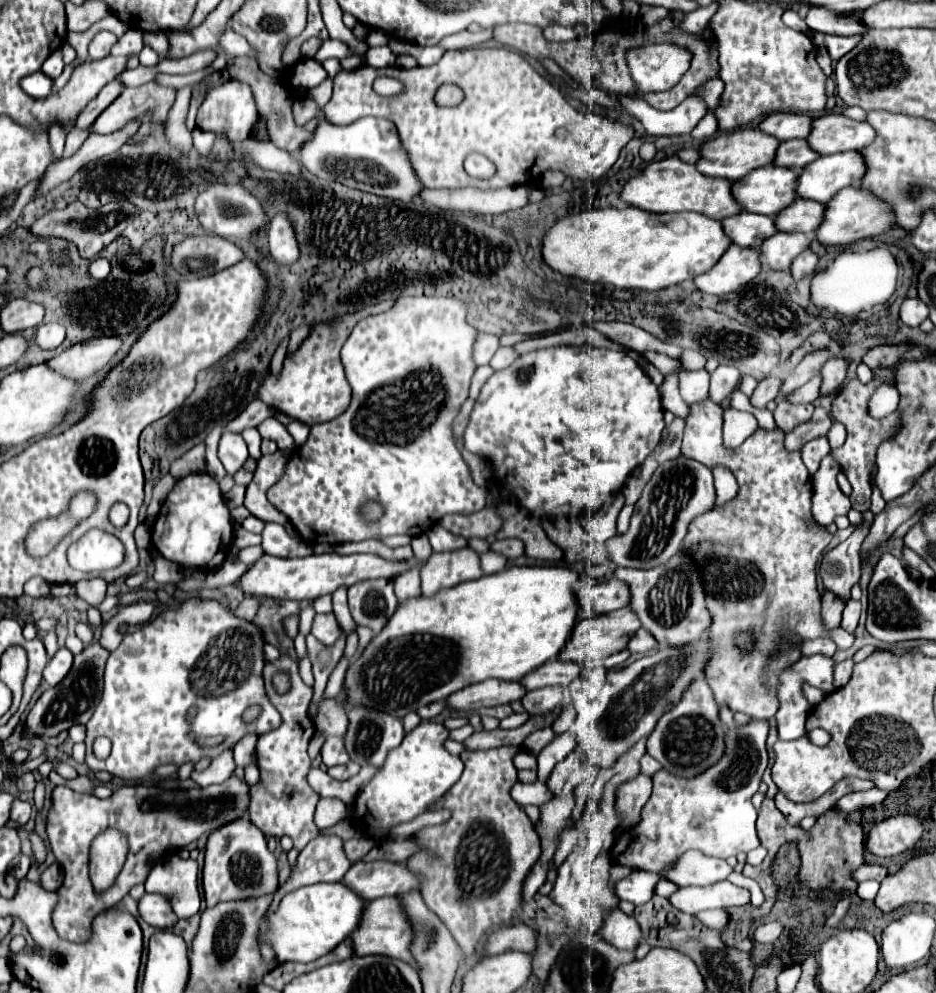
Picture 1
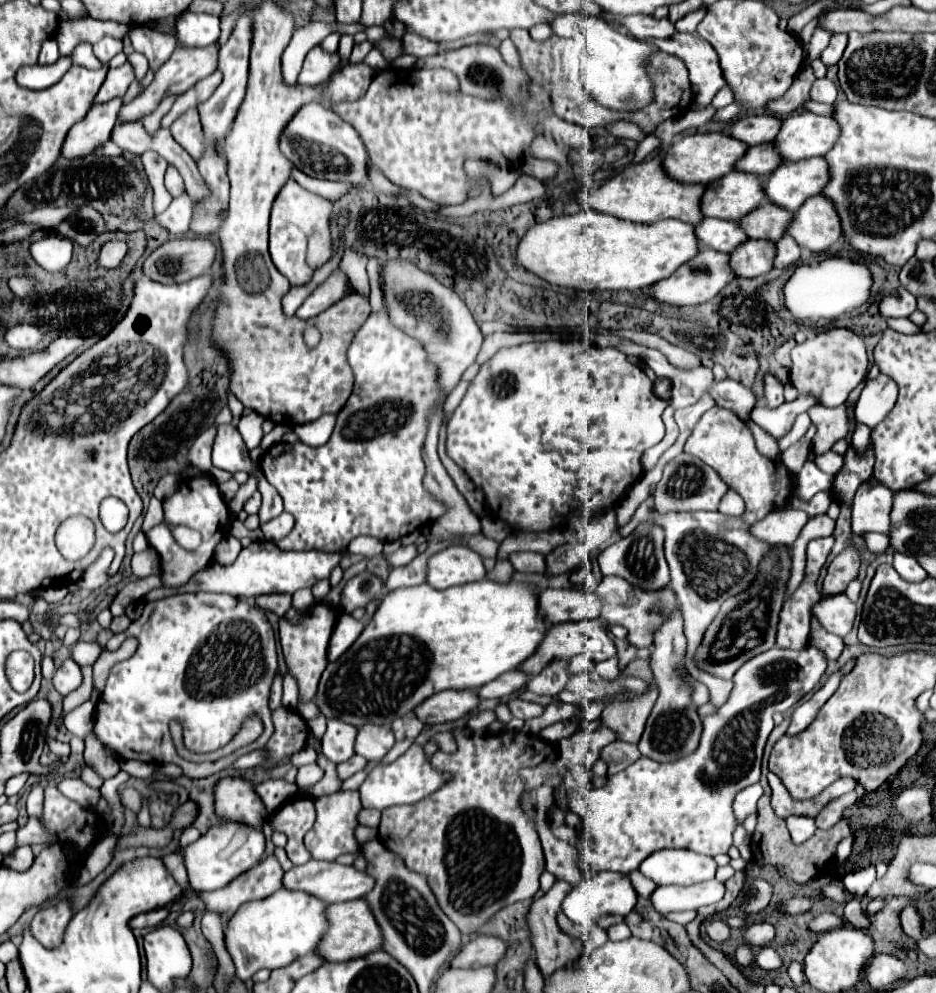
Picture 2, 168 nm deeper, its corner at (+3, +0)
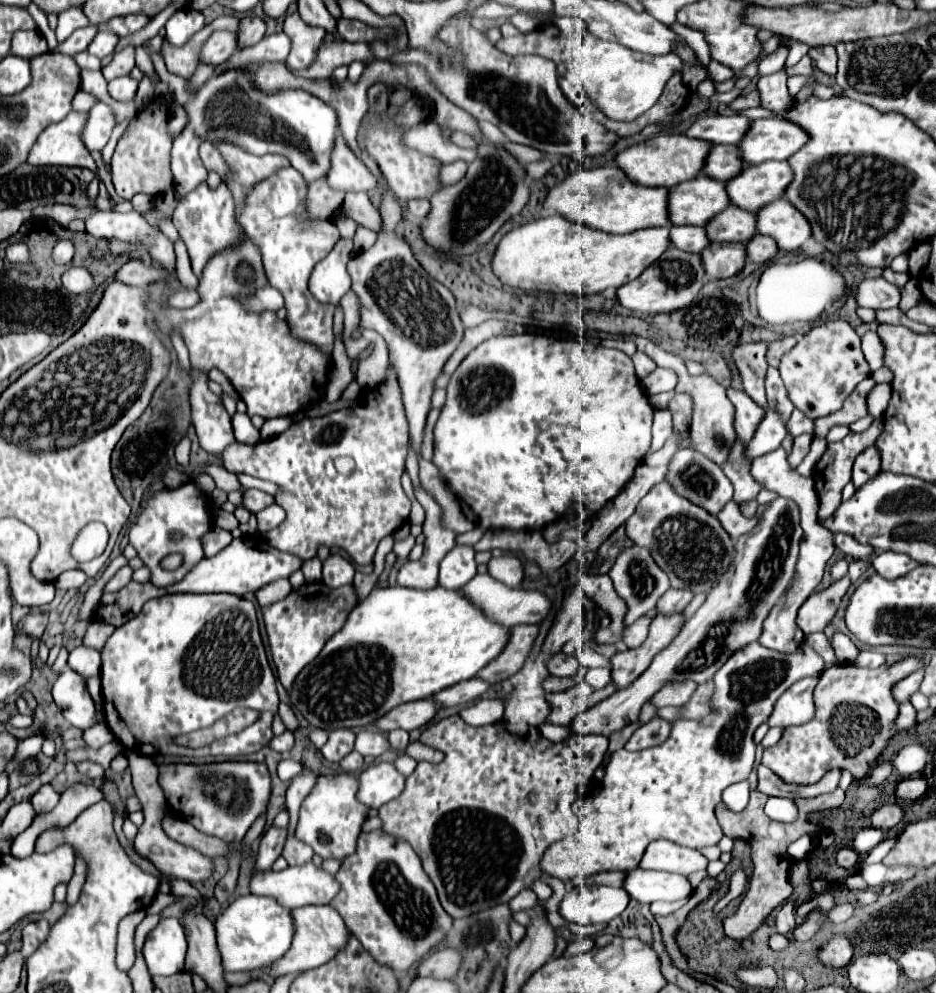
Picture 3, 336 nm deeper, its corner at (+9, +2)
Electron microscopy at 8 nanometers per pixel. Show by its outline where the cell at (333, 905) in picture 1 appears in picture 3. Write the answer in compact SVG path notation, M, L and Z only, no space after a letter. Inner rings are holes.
M261 895L237 897L215 921L217 947L223 955L221 959L225 971L255 971L269 967L289 951L293 941L293 927L295 921L291 909L277 903L277 899Z

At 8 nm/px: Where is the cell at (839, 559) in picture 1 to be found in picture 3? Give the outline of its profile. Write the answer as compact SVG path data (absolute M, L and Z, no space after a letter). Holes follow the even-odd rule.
M869 447L865 453L861 453L861 457L857 457L857 461L853 465L855 489L861 489L861 485L865 485L869 479L873 479L879 471L881 471L881 467L877 461L877 449Z

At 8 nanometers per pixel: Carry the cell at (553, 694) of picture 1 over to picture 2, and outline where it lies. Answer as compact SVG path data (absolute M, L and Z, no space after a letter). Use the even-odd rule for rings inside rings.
M555 659L551 661L539 675L533 675L527 683L527 689L539 693L539 695L551 695L557 697L569 679L567 671L567 661L565 659Z

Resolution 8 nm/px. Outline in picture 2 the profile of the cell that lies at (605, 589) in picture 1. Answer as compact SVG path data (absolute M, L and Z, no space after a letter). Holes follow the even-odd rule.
M545 589L537 597L541 617L547 623L567 623L597 619L601 611L601 599L597 593L577 589Z

